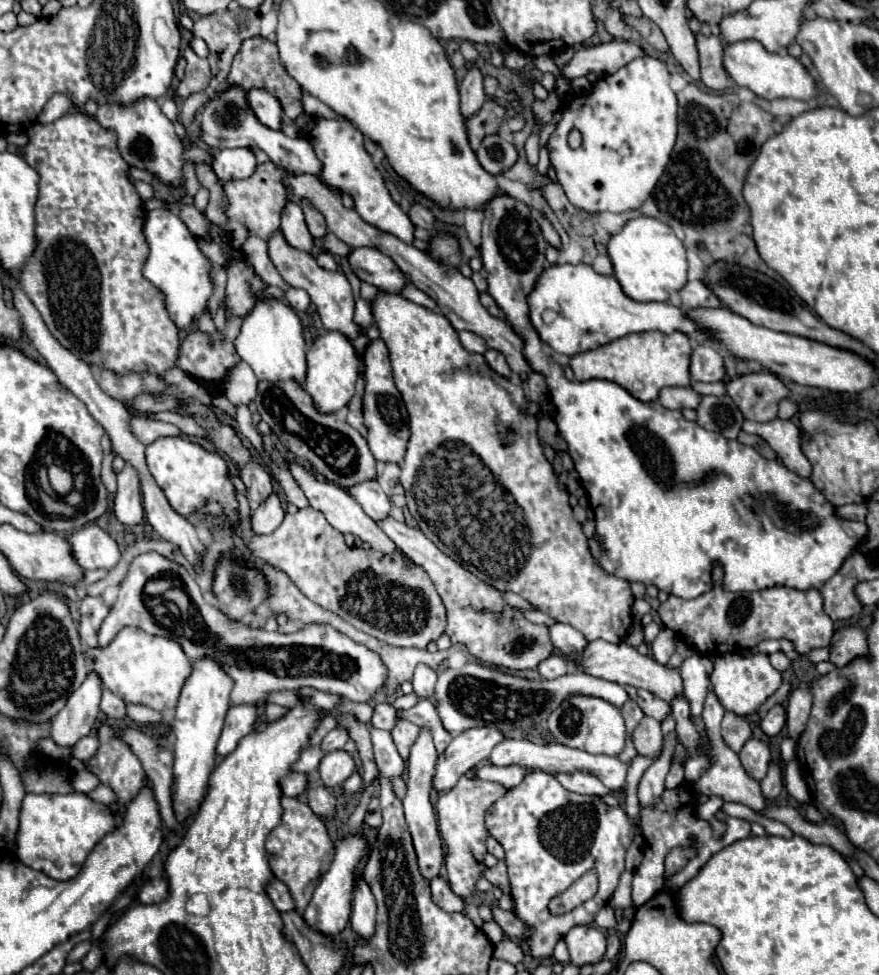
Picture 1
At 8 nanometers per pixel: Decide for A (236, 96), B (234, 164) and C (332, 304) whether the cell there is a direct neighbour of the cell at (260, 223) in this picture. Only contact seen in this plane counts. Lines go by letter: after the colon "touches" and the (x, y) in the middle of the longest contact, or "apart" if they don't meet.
A: touches (274, 163)
B: touches (241, 178)
C: touches (272, 233)

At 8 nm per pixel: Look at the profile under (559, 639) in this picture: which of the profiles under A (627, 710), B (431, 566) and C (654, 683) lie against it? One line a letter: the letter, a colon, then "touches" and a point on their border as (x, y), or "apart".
A: apart
B: touches (550, 638)
C: touches (581, 654)

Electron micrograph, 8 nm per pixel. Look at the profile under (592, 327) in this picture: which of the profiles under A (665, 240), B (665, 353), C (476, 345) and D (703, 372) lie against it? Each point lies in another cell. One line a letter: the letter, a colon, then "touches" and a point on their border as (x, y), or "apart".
A: touches (635, 299)
B: touches (635, 332)
C: apart
D: touches (703, 343)

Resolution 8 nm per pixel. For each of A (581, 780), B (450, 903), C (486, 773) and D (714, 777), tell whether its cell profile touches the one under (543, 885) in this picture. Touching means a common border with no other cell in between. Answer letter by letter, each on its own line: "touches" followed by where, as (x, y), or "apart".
A: touches (574, 791)
B: apart
C: touches (519, 783)
D: apart

